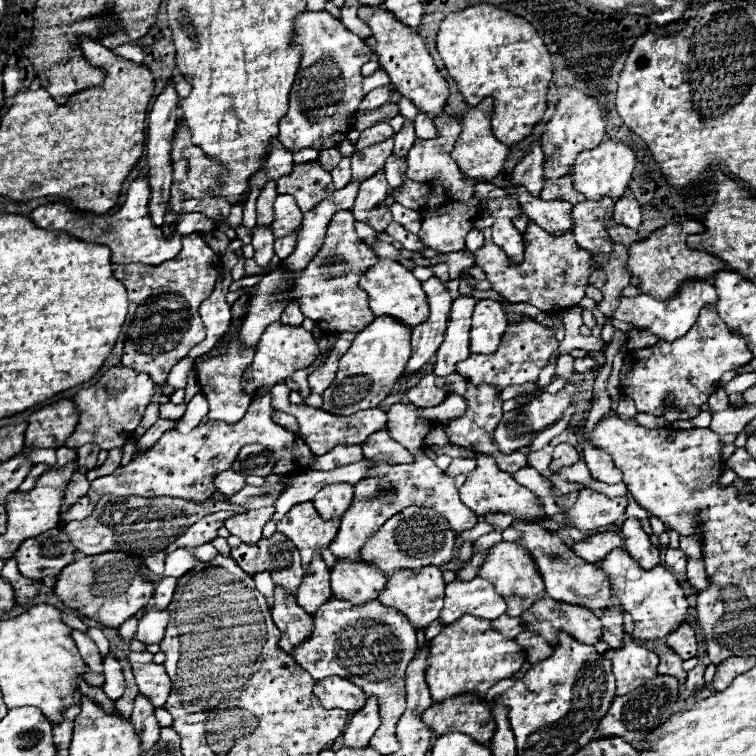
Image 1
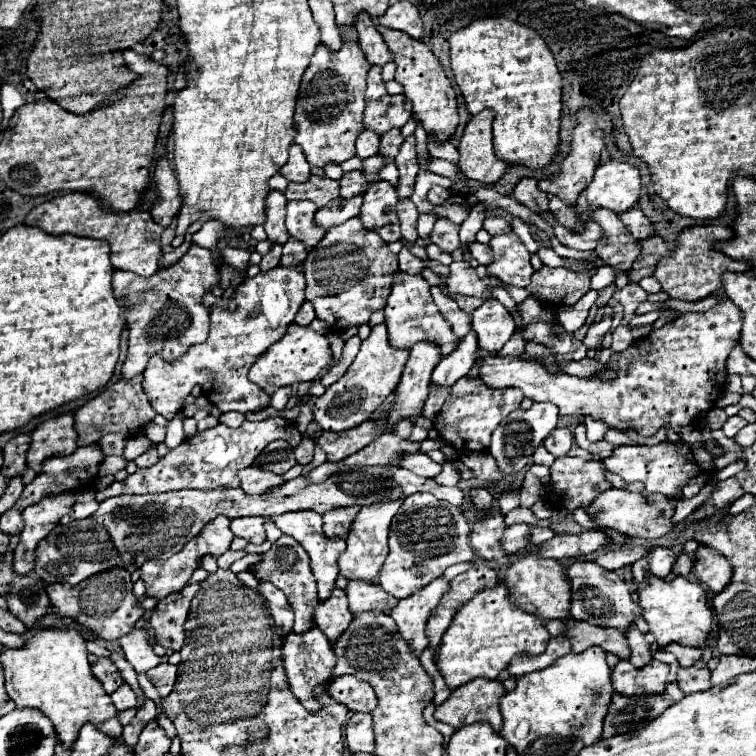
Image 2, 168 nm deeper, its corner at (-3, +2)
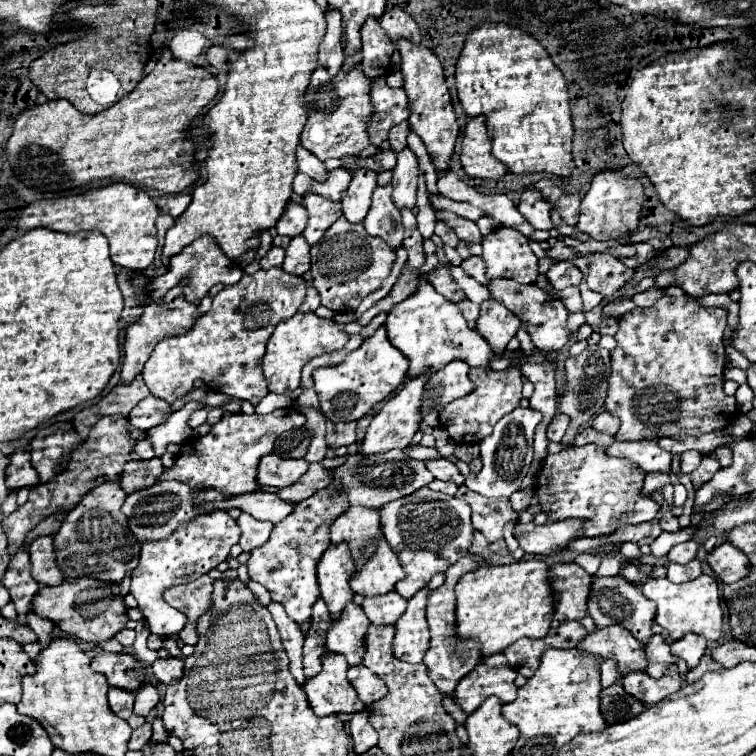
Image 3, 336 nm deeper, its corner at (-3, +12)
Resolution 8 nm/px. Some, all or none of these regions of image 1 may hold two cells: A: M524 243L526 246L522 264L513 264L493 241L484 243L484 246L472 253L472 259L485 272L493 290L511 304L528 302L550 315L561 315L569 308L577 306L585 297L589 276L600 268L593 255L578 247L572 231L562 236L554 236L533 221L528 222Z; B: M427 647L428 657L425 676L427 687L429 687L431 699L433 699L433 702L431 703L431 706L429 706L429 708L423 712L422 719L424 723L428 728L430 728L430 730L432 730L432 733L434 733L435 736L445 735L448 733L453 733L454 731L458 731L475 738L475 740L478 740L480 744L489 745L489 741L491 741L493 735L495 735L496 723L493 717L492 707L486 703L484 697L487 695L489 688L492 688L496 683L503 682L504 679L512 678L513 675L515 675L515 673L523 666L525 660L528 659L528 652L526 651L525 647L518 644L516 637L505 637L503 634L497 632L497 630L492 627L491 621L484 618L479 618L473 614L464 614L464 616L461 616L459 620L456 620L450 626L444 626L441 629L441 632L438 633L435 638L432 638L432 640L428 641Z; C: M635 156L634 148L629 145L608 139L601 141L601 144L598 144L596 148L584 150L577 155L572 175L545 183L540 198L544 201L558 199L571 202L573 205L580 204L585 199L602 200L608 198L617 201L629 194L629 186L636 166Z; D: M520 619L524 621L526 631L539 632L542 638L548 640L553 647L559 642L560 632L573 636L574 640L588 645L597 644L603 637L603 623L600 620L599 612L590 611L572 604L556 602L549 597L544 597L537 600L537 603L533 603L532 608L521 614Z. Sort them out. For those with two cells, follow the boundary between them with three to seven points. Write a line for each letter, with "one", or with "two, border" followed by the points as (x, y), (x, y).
A: one
B: two, border (483, 699), (472, 692), (468, 692), (443, 699), (439, 702), (433, 702)
C: two, border (572, 175), (572, 186), (586, 198)
D: one

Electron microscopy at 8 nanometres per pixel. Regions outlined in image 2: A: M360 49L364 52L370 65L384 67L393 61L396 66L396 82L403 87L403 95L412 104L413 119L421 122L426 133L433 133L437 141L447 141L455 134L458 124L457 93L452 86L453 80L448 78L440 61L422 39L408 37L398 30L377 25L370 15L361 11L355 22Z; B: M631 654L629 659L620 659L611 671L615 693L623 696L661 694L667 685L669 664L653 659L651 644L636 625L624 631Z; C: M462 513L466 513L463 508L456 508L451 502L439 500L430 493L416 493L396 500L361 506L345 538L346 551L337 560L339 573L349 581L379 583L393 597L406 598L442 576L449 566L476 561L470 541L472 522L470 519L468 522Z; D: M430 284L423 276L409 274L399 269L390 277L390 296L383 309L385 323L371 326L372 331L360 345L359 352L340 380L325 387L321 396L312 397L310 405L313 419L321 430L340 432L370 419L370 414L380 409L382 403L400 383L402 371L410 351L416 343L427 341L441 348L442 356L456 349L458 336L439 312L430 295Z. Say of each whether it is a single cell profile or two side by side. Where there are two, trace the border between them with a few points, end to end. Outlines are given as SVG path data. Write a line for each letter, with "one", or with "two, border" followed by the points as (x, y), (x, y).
A: two, border (377, 25), (377, 31), (387, 45), (393, 60)
B: two, border (653, 659), (641, 667), (636, 667), (628, 660)
C: two, border (405, 497), (389, 524), (388, 551), (379, 569), (377, 577), (379, 582)
D: two, border (385, 323), (389, 342), (394, 347), (408, 349)

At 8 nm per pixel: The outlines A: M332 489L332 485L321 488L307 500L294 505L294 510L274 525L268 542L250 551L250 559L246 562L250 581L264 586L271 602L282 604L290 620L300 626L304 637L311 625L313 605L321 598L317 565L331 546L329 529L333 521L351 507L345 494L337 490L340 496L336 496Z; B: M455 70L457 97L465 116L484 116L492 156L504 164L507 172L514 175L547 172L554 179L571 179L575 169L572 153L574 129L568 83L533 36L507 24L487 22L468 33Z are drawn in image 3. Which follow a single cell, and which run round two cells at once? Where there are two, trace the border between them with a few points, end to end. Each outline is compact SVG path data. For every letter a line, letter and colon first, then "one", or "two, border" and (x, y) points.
A: one
B: one

